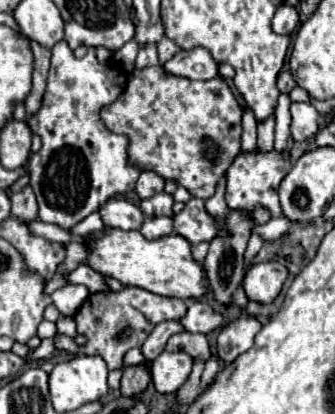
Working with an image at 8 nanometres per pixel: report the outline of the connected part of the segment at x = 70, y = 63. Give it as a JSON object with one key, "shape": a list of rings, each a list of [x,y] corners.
{"shape":[[[60,40],[52,48],[52,66],[48,74],[46,92],[42,98],[42,108],[30,120],[30,128],[34,134],[42,138],[40,152],[28,158],[28,172],[30,172],[30,186],[38,198],[40,206],[40,220],[58,224],[64,230],[70,230],[76,222],[86,218],[88,214],[96,212],[108,198],[116,194],[126,194],[134,190],[134,184],[140,176],[140,168],[128,162],[128,136],[110,132],[100,118],[100,108],[112,104],[126,88],[126,72],[114,64],[102,64],[96,58],[96,48],[88,48],[84,58],[76,58],[68,44]]]}

